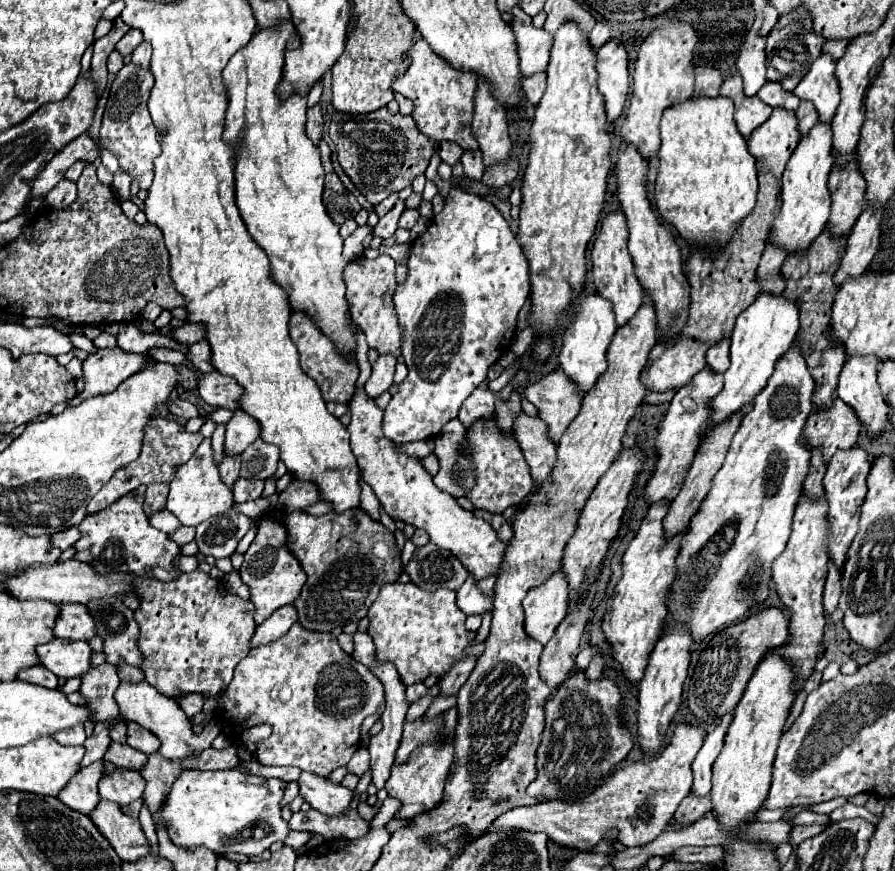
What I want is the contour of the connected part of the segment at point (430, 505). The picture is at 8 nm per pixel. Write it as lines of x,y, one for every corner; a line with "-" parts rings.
357,390
351,400
351,424
347,426
351,434
351,450
357,456
357,464
363,470
365,482
373,488
385,512
393,520
403,520
405,524
413,524
415,528
425,530
431,542
443,550
453,552
477,582
489,576
497,578
505,560
507,542
499,540
491,524
461,508
451,494
441,492
417,458
397,452
393,442
383,436
381,422
383,410
377,408
375,400
369,398
365,390

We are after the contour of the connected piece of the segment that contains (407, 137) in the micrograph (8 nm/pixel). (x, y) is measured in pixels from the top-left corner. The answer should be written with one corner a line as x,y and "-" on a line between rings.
387,108
369,114
339,114
331,116
329,136
337,148
337,160
351,182
365,194
371,204
379,204
391,192
399,192
423,174
431,152
437,148
433,140
423,136
411,116
391,116

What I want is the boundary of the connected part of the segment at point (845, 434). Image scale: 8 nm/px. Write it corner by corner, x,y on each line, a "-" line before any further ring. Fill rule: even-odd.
833,396
831,408
815,410
807,418
807,444
811,448
821,448
825,462
841,450
851,448
861,432
863,424
859,418
855,418
853,408
843,404
839,396

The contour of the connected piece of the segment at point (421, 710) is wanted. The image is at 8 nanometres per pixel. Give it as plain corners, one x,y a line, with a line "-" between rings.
427,696
427,698
421,698
421,700
417,700
417,702
413,702
411,706
409,706
409,710
407,710
407,722
409,720
417,720
417,718
421,718
423,714
425,714
425,710
429,708
429,704
432,703
433,697

